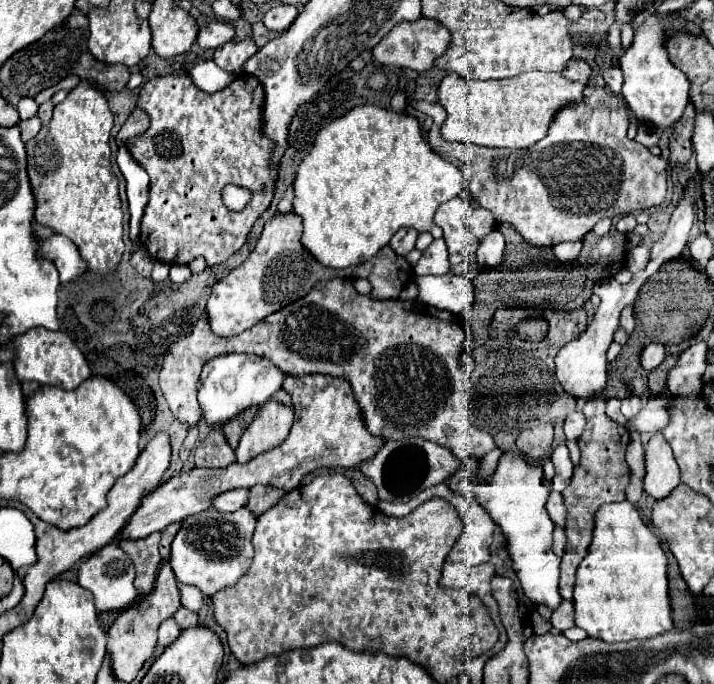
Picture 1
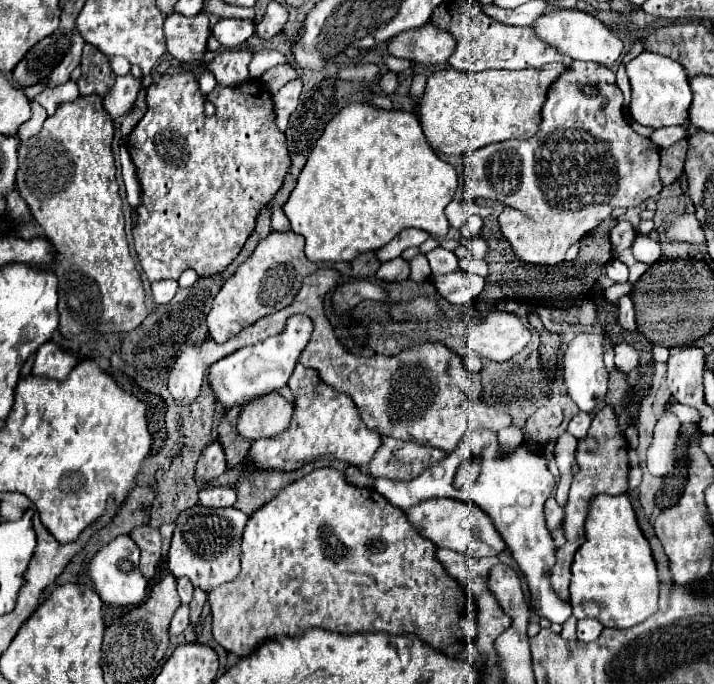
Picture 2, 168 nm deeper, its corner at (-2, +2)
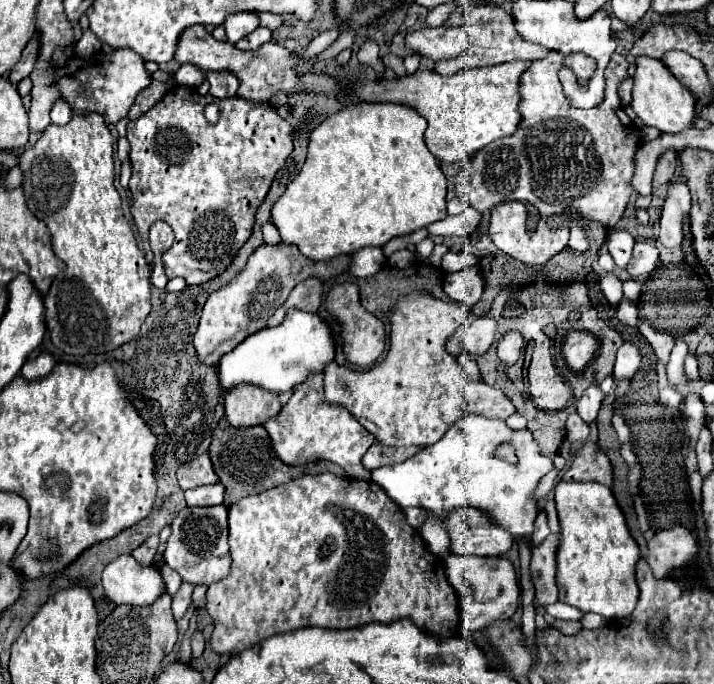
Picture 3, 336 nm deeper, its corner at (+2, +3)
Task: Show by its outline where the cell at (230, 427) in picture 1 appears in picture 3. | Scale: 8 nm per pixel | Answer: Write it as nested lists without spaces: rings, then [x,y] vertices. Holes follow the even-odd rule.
[[[224,420],[216,426],[212,432],[212,444],[208,450],[208,456],[214,464],[214,472],[218,476],[218,482],[224,484],[226,496],[224,504],[230,506],[238,502],[244,496],[260,494],[264,490],[270,490],[274,486],[280,486],[296,476],[300,476],[300,468],[286,466],[272,450],[270,436],[264,426],[250,426],[250,428],[232,428]]]

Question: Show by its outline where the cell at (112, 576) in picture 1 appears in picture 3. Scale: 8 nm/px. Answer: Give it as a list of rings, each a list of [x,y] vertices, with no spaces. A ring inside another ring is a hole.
[[[132,554],[112,560],[102,572],[102,584],[114,604],[152,606],[166,592],[160,572],[152,566],[138,564]]]

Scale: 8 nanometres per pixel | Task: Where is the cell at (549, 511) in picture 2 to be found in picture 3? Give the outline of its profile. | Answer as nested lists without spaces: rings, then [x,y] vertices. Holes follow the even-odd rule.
[[[540,512],[538,518],[536,518],[536,524],[534,524],[534,532],[530,536],[530,544],[538,546],[548,534],[550,534],[550,530],[548,530],[548,522],[546,522],[546,514]]]

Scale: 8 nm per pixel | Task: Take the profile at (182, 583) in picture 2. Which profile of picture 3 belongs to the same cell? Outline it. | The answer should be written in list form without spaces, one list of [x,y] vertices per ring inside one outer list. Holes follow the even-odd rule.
[[[162,564],[162,568],[160,568],[160,572],[162,572],[162,578],[164,578],[164,582],[166,582],[166,588],[168,588],[168,594],[172,596],[178,588],[180,588],[180,584],[182,584],[182,578],[168,566],[168,564]]]

